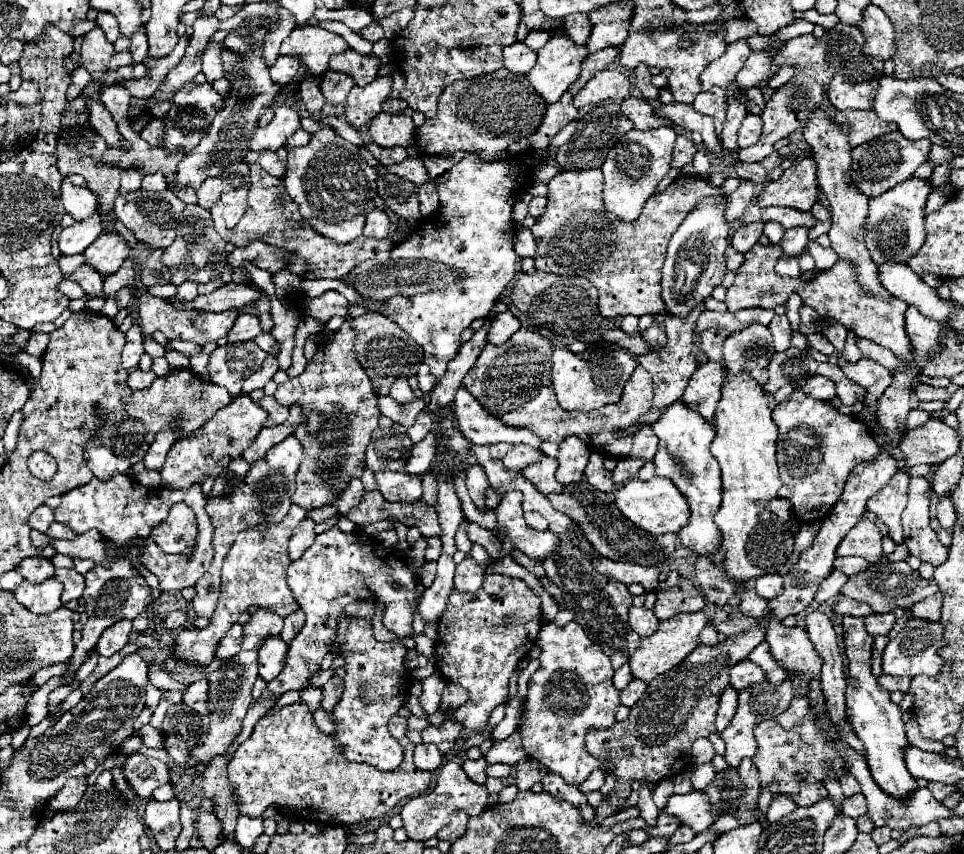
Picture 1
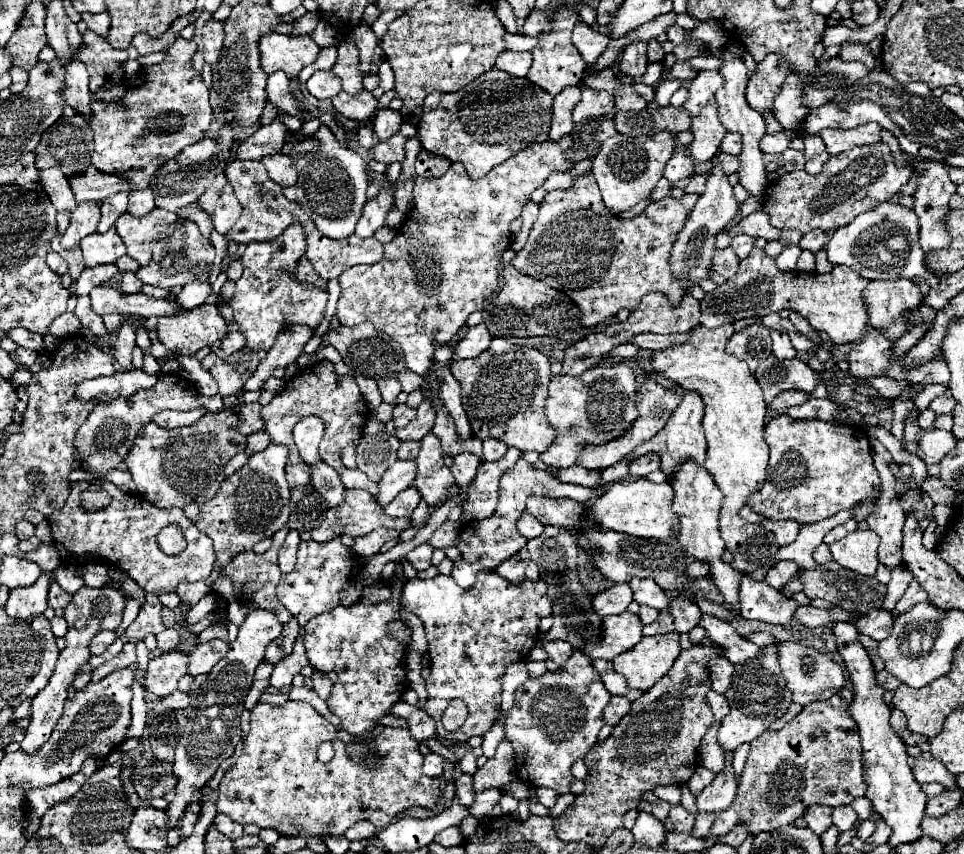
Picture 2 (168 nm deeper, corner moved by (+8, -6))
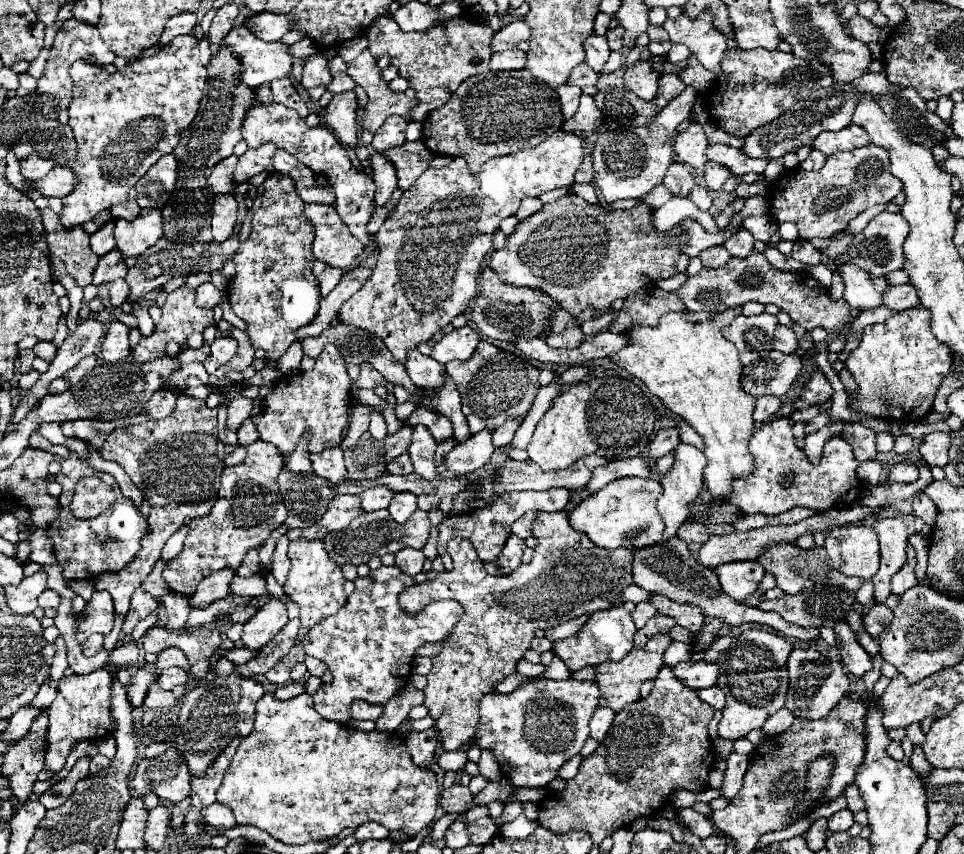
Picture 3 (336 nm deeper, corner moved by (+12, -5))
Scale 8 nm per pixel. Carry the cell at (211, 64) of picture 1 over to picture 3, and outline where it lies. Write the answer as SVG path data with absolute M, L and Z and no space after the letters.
M228 2L228 4L224 4L222 8L216 10L216 16L214 16L214 22L212 22L212 28L210 28L210 34L208 34L212 54L218 52L224 36L234 28L236 16L238 16L238 6L234 2Z

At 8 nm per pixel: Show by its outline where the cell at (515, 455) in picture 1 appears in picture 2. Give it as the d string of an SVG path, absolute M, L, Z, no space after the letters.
M520 457L516 461L514 467L510 467L508 471L504 471L504 475L500 477L500 501L498 501L498 509L492 517L476 521L476 523L464 523L460 529L460 543L456 545L462 553L462 559L454 563L452 569L452 577L456 579L456 583L462 589L472 587L472 583L476 581L476 575L480 571L494 571L494 567L498 567L504 559L516 555L520 549L526 549L528 539L524 539L518 529L516 529L516 521L518 521L518 509L526 509L526 497L528 495L548 495L548 497L568 497L580 503L586 503L594 497L596 489L590 487L582 487L582 485L572 485L572 483L562 483L556 477L548 475L542 469L534 469L532 463L528 463L524 457Z

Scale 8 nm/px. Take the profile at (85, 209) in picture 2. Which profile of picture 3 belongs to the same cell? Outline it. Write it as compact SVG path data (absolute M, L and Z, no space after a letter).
M180 36L168 46L162 46L154 56L128 62L114 74L108 74L98 66L88 64L86 60L78 60L72 64L70 76L74 80L74 96L68 108L68 124L72 128L78 154L66 164L76 174L76 186L72 194L62 200L62 212L58 218L64 228L80 226L102 210L126 202L130 188L136 186L142 174L150 170L150 166L154 166L160 156L172 154L182 130L188 128L194 120L206 88L206 68L200 62L198 40L194 36Z

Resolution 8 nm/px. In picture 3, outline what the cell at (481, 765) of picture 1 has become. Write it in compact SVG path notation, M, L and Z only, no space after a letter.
M454 784L448 790L442 792L440 796L440 806L444 812L460 812L466 810L466 806L472 802L472 792L466 786Z

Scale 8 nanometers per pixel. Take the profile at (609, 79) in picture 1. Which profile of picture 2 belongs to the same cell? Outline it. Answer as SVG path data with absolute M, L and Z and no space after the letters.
M582 85L582 99L574 107L574 121L600 117L600 115L612 111L612 107L614 107L614 95Z

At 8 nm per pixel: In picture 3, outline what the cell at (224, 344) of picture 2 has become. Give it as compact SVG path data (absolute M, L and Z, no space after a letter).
M220 336L212 342L212 354L210 358L204 362L206 372L214 374L220 366L224 366L232 356L236 354L236 340L228 338L228 336Z

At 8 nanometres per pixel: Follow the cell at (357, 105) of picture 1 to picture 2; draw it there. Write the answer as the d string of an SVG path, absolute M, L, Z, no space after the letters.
M362 89L362 91L356 93L356 95L348 95L346 91L340 91L340 93L332 99L332 103L334 103L334 109L336 109L340 115L344 115L346 119L370 121L372 113L374 113L374 109L376 109L376 105L378 105L378 99L376 99L370 91Z

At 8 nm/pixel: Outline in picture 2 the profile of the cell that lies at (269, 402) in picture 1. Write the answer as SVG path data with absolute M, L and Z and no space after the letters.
M250 403L250 405L242 405L240 407L240 427L238 431L244 435L252 435L256 431L264 431L264 419L260 419L260 403Z

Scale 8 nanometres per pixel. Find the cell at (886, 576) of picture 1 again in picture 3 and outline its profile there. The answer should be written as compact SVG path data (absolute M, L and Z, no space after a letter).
M780 542L780 544L764 550L764 554L760 554L756 558L756 562L760 562L760 566L764 566L764 570L776 578L776 586L786 594L798 594L800 590L810 588L814 584L832 584L832 586L840 586L848 592L856 592L864 582L860 578L848 578L848 576L840 574L838 570L834 570L832 566L828 566L828 554L824 548L818 548L818 546L812 550L802 550L796 544Z

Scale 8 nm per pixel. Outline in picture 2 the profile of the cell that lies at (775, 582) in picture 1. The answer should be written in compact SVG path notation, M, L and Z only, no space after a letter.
M744 575L740 583L740 613L744 619L758 619L772 625L782 625L786 631L796 631L792 627L792 615L798 609L796 601L782 599L780 591L768 583L752 581Z

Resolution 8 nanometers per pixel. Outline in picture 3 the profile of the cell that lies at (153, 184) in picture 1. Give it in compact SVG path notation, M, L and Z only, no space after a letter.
M130 198L128 202L124 202L124 204L120 204L120 206L114 206L114 208L110 208L110 214L112 214L112 218L134 220L134 218L140 214L140 206L138 206L136 198Z

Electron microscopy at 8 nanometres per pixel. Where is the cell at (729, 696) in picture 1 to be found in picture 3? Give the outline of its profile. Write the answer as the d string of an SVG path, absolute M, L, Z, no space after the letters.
M710 686L710 688L698 690L696 694L698 694L700 700L704 700L706 704L710 704L712 708L716 708L716 710L724 708L724 692L718 686Z

